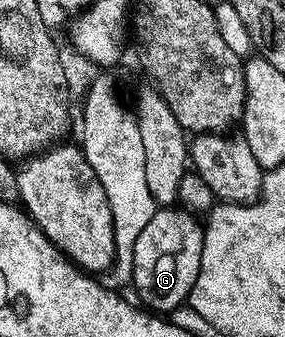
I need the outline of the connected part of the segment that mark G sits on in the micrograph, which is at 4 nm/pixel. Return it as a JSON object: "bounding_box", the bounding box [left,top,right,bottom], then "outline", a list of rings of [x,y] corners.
{"bounding_box":[131,207,205,313],"outline":[[[183,207],[158,208],[135,241],[131,281],[139,300],[155,313],[171,313],[182,306],[198,279],[205,244],[204,226],[190,210]]]}

